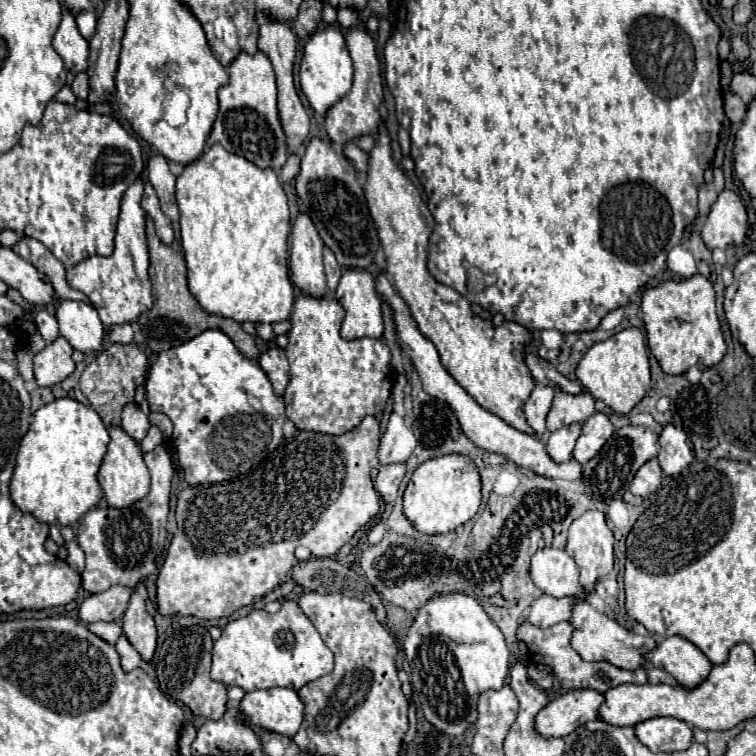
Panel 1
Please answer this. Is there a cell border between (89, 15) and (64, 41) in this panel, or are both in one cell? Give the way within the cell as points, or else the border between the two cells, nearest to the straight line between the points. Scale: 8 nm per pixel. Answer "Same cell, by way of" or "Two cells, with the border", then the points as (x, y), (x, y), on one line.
Two cells, with the border (73, 13), (77, 27), (81, 32), (81, 35), (83, 35), (83, 37), (86, 40), (88, 40)

